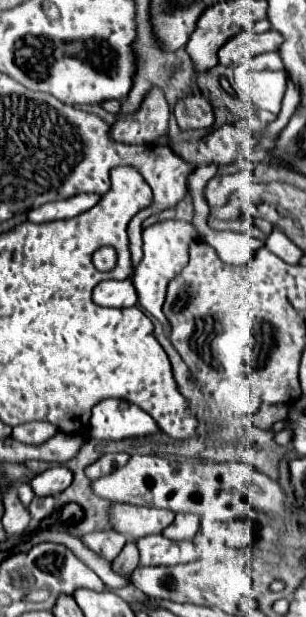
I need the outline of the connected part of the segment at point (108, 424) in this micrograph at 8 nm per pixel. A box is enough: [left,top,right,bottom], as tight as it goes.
[92,399,158,439]

